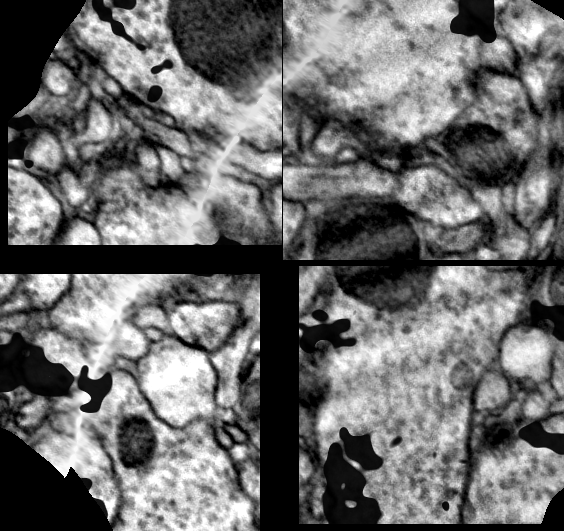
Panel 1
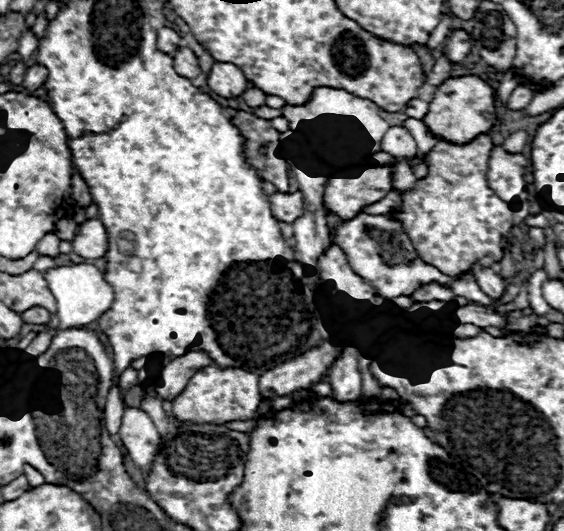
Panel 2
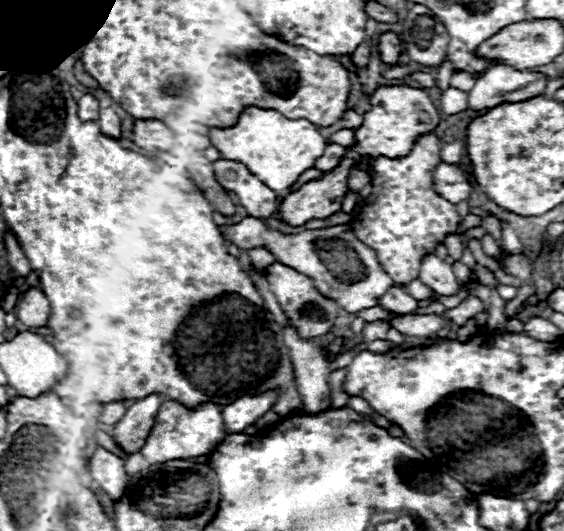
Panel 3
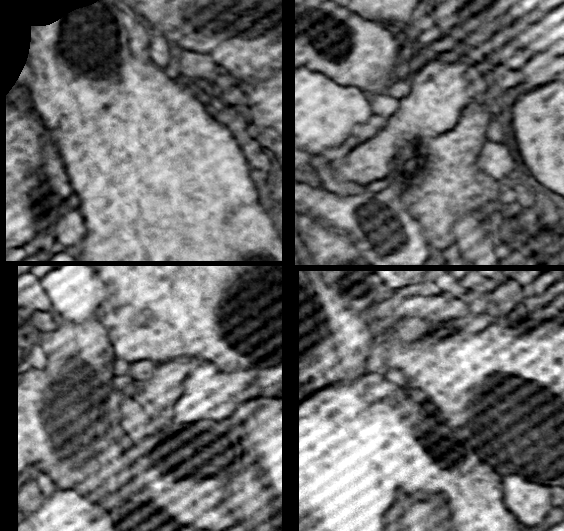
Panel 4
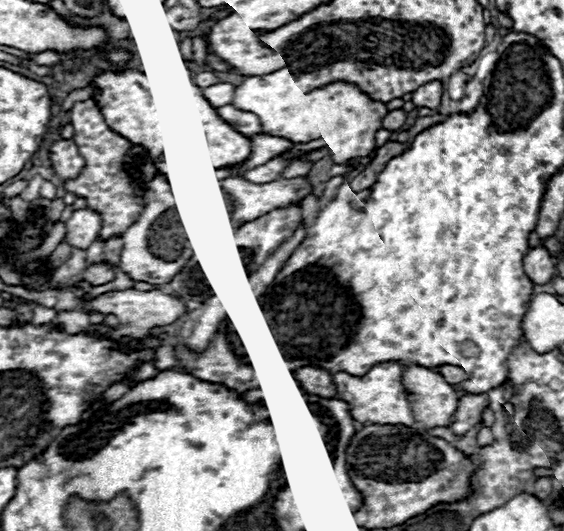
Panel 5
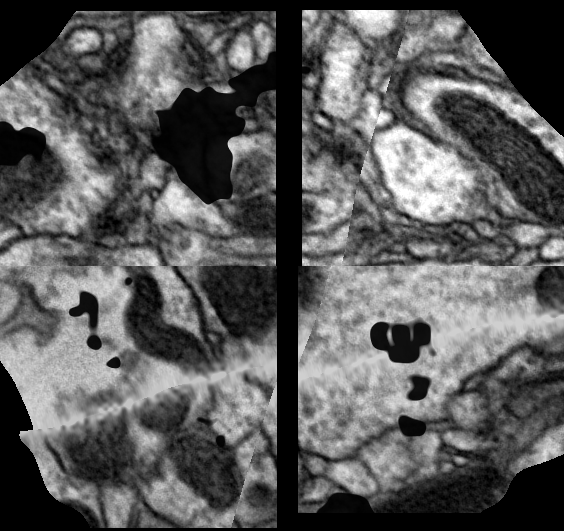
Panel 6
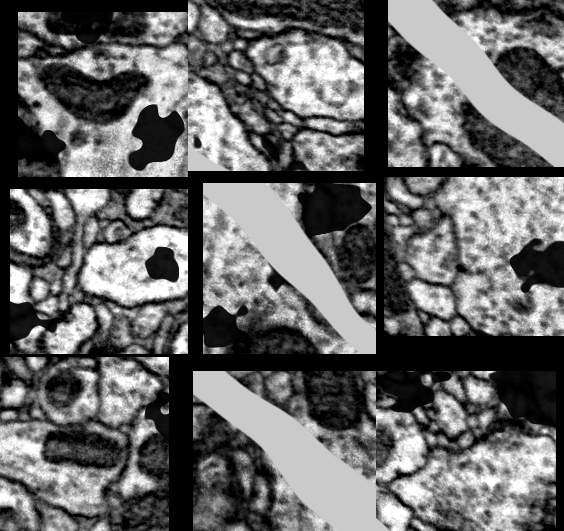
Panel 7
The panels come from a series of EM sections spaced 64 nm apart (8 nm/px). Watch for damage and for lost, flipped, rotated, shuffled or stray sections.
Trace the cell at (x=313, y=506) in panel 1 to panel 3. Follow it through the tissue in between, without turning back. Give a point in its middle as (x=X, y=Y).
(x=109, y=123)

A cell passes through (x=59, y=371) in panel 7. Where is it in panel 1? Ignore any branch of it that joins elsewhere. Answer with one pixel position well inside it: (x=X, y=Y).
(x=441, y=240)

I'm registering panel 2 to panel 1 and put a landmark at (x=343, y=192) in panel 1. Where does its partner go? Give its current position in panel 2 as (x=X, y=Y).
(x=308, y=352)

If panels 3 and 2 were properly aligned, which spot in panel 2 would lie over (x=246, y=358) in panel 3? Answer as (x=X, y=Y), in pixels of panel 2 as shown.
(x=282, y=331)

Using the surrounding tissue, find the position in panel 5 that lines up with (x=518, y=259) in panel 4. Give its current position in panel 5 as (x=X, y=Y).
(x=27, y=255)

